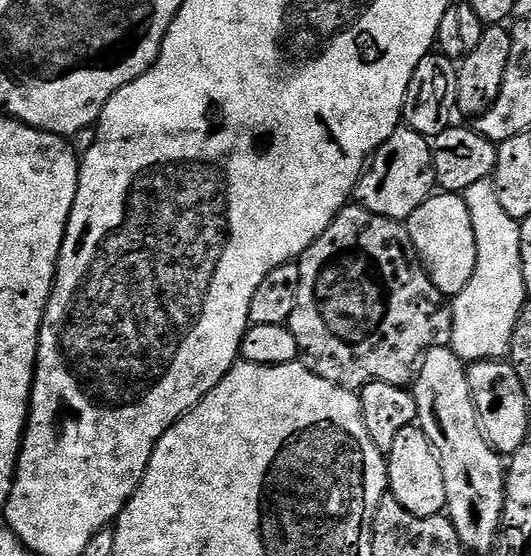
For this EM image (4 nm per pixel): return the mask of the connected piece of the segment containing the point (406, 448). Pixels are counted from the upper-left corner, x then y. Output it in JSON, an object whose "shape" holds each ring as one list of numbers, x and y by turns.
{"shape":[[412,425,401,429,397,433,397,438,393,440,393,449,385,453,387,460,387,485,389,493,409,513,417,517,433,517,444,514,447,505,447,494,445,493,445,473,441,469,439,454,435,451,435,446,425,437,423,428]]}

